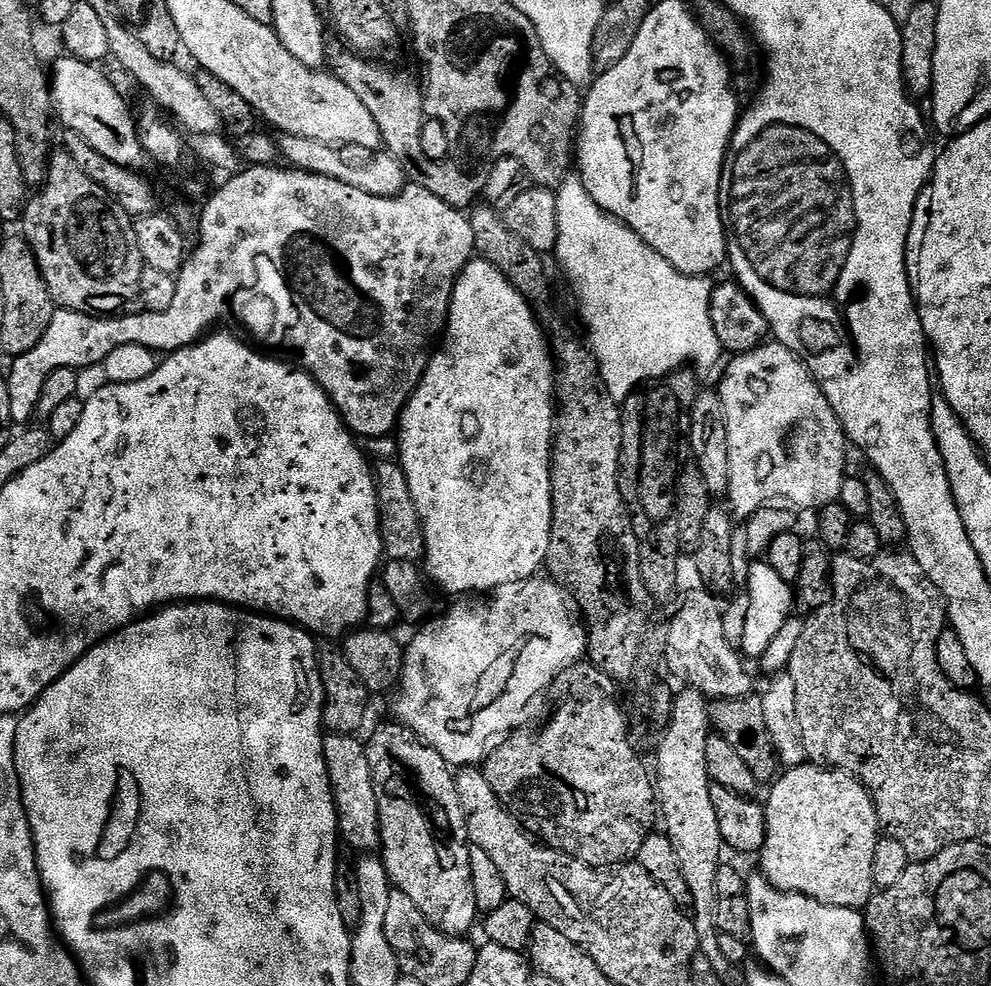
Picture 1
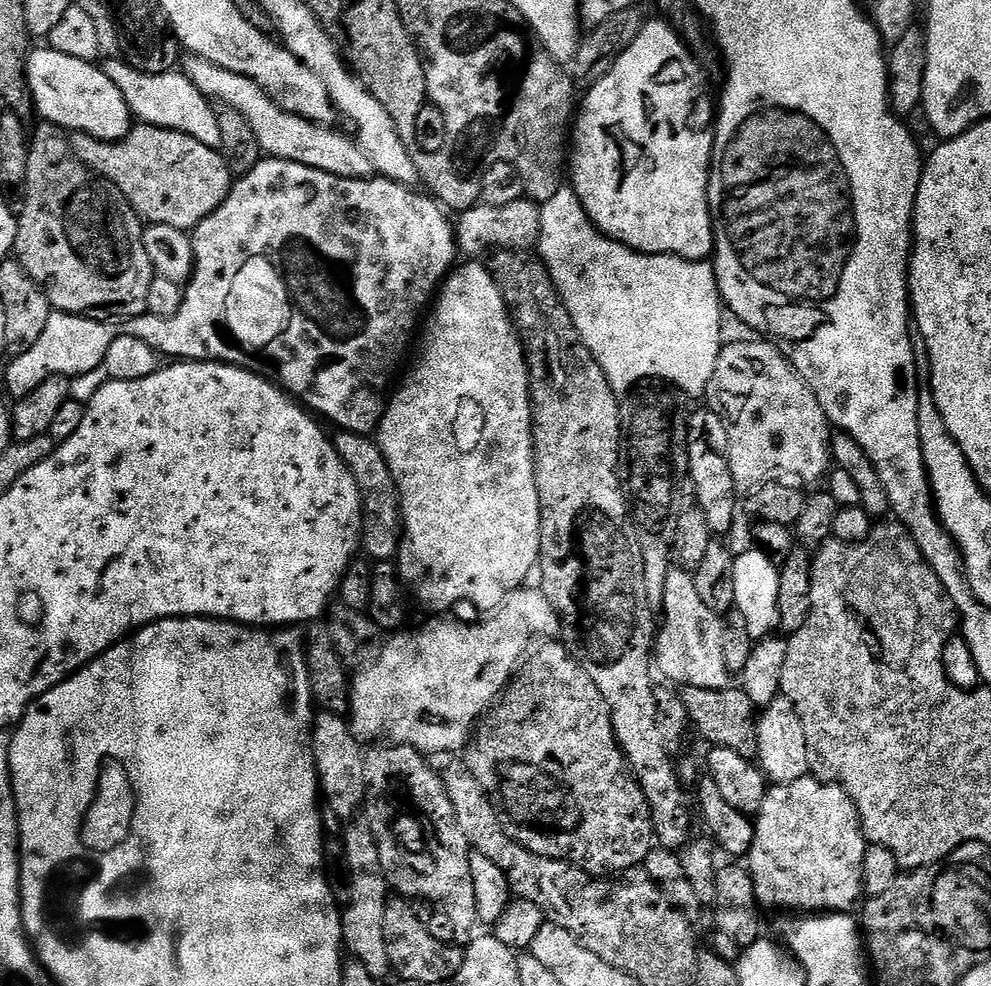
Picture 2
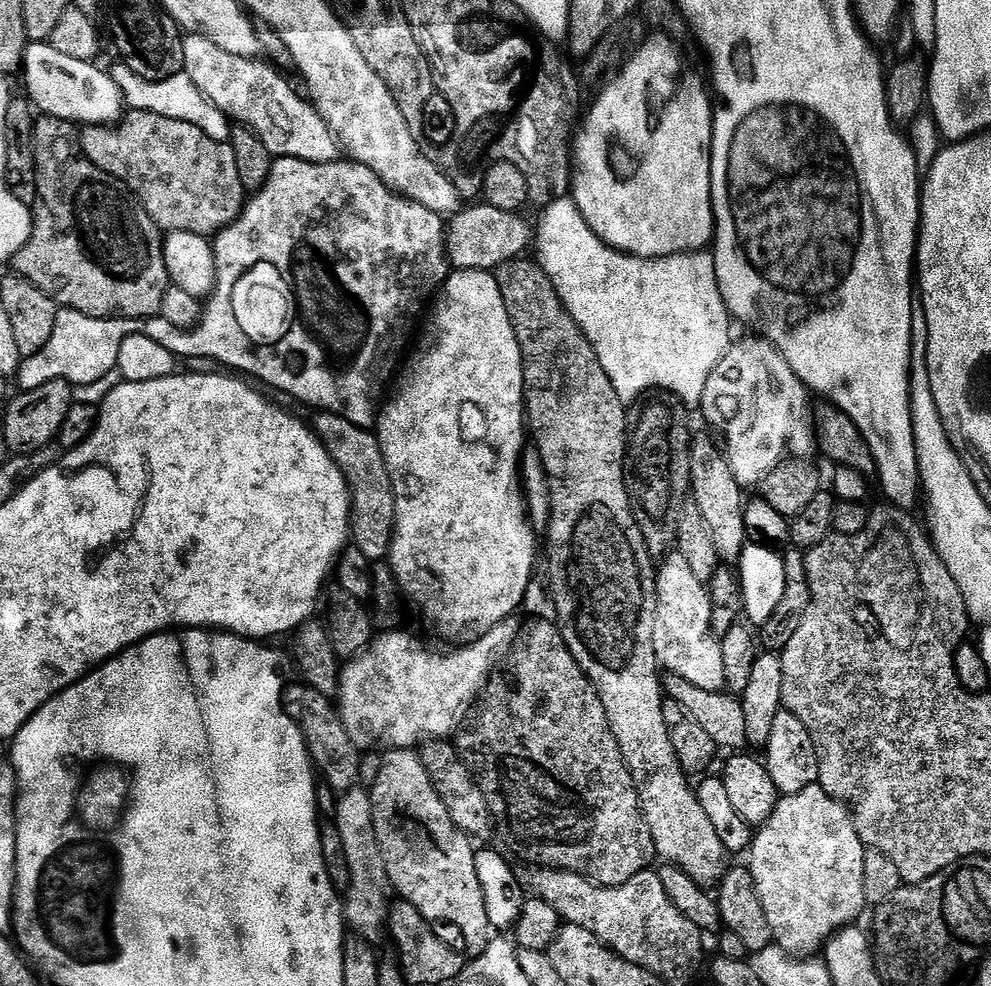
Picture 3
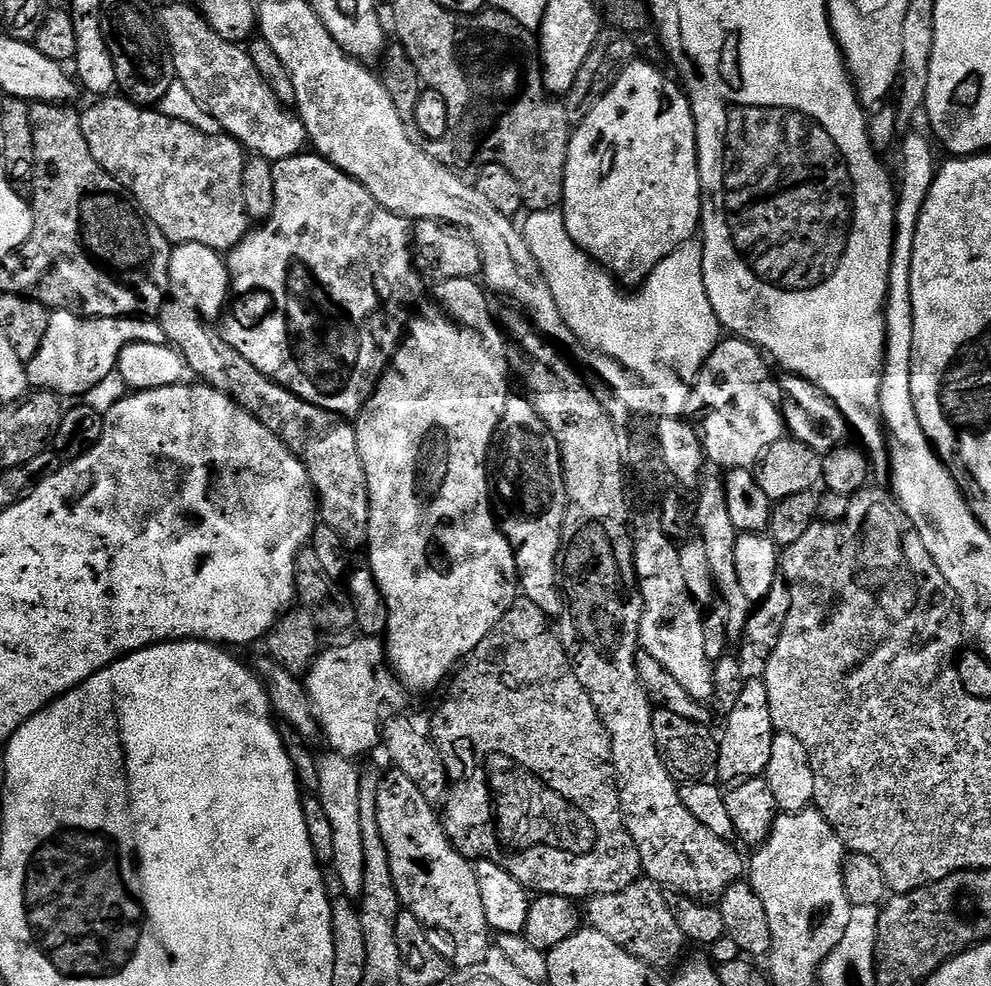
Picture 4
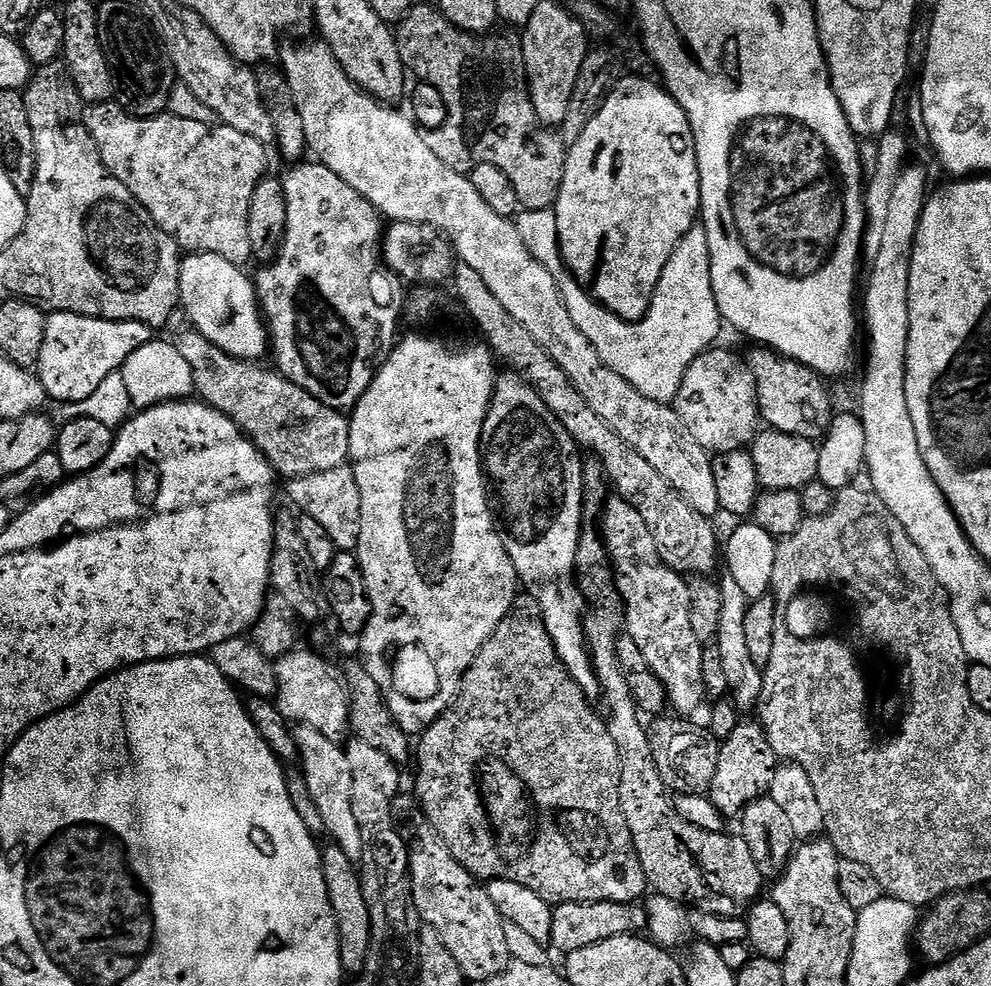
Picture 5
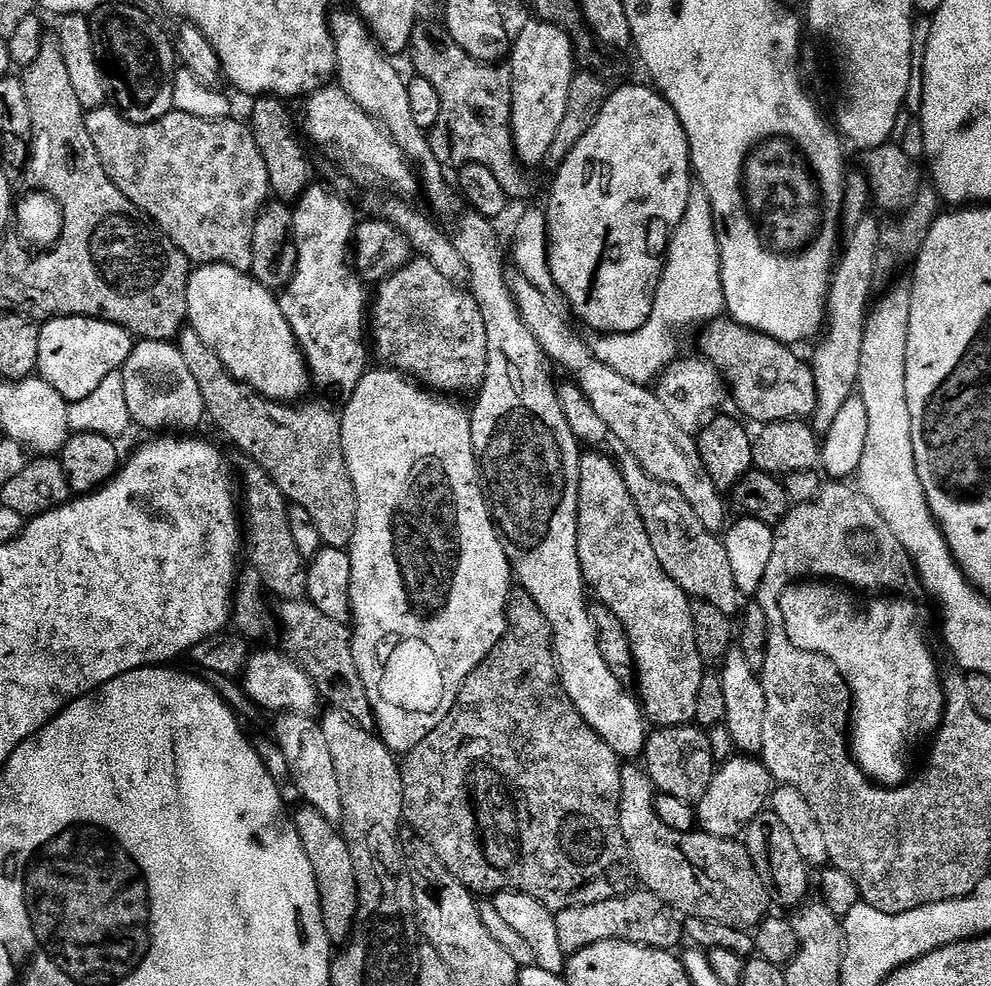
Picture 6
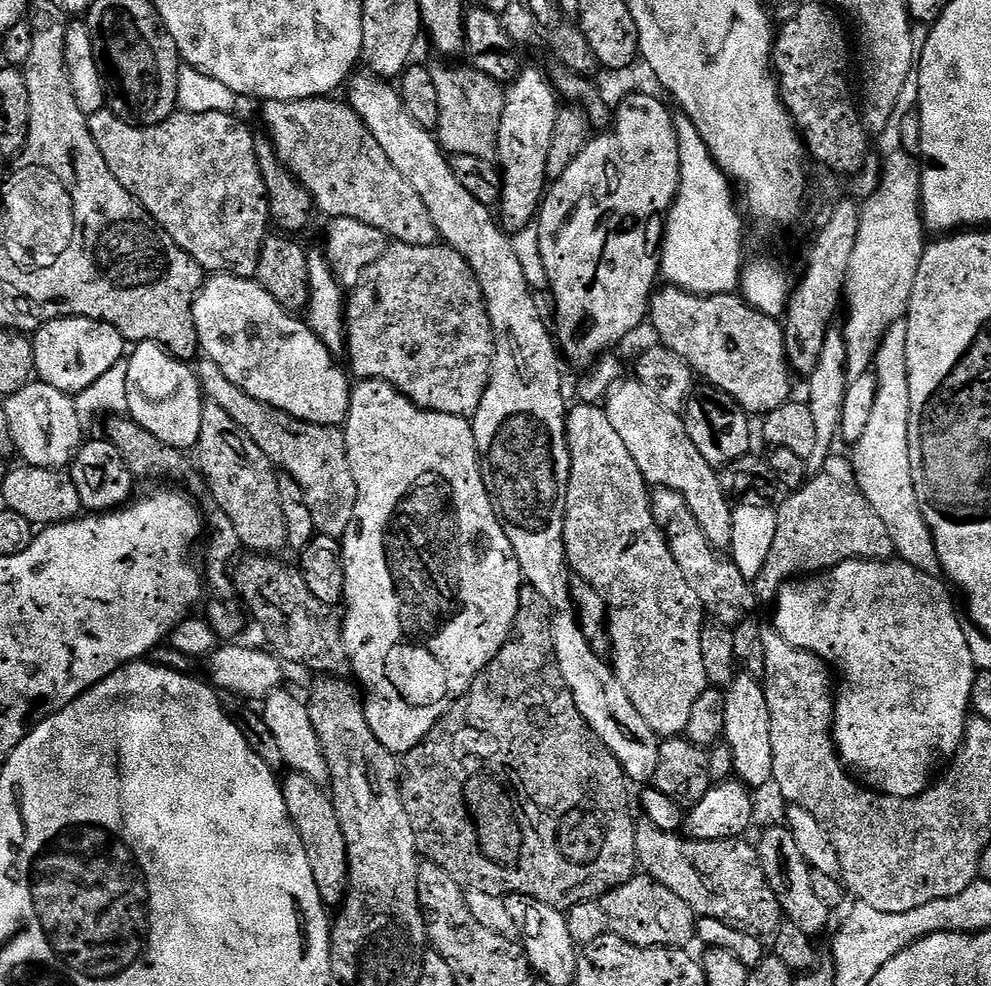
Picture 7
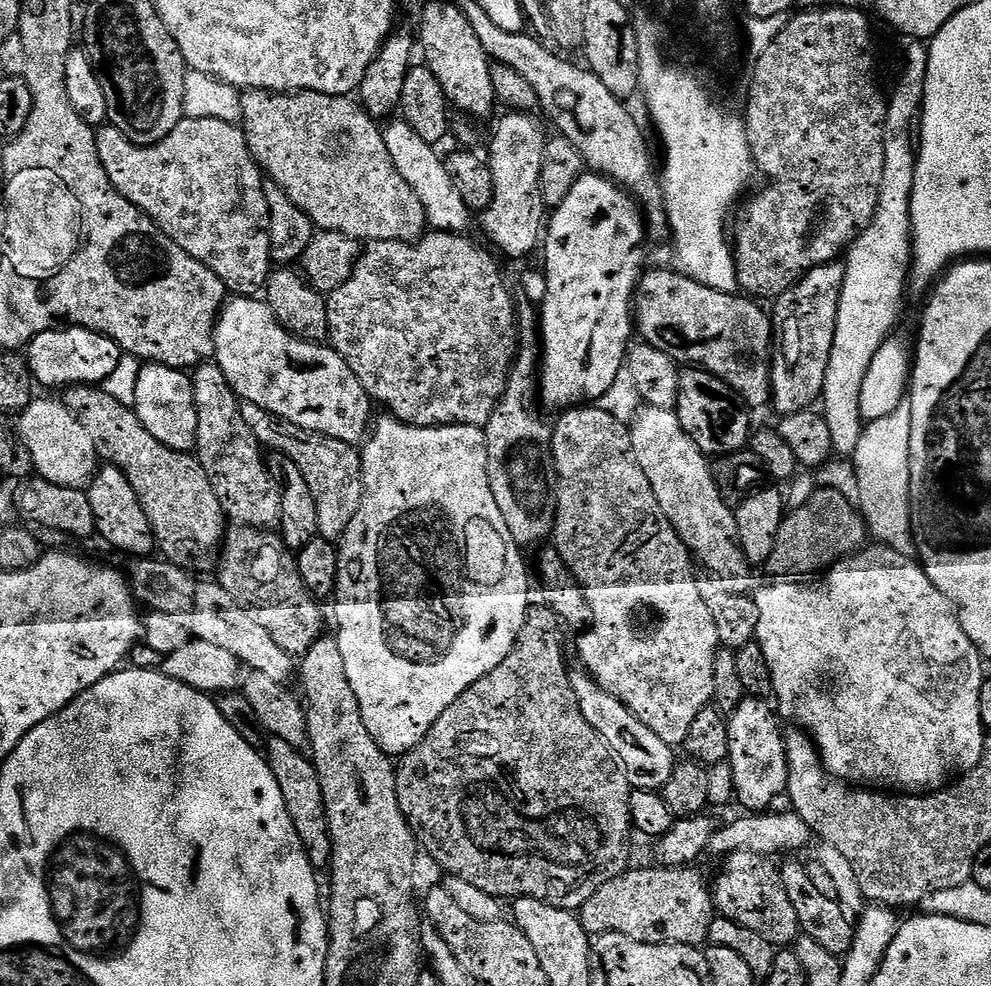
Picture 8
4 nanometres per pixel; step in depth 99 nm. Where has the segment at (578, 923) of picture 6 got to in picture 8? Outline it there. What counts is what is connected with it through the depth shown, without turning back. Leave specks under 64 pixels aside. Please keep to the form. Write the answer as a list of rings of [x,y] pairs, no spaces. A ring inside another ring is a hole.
[[[696,866],[651,867],[633,867],[606,882],[606,886],[578,910],[580,924],[589,934],[617,932],[639,944],[703,945],[714,919],[709,881],[704,881]]]

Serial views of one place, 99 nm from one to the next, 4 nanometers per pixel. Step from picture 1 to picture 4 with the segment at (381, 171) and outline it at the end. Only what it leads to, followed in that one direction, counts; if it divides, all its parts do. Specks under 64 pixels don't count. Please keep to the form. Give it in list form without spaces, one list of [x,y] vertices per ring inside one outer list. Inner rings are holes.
[[[191,3],[188,4],[168,4],[161,10],[160,20],[158,16],[158,27],[166,37],[168,50],[172,53],[175,79],[182,86],[186,86],[186,90],[190,90],[190,94],[194,94],[194,98],[202,102],[204,109],[214,114],[214,118],[218,118],[221,129],[235,140],[239,140],[249,153],[265,156],[273,162],[301,155],[308,144],[308,135],[299,115],[289,110],[282,102],[278,102],[274,94],[270,94],[270,86],[266,86],[262,74],[258,74],[254,62],[250,62],[243,47],[219,36],[199,11]]]

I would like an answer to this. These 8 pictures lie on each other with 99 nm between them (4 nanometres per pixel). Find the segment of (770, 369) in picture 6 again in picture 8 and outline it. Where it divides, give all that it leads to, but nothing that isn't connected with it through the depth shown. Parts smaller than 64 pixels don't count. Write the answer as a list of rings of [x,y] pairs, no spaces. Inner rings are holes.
[[[671,267],[651,268],[641,275],[634,297],[634,324],[639,339],[662,350],[681,365],[704,368],[710,374],[722,378],[722,382],[729,384],[749,409],[755,410],[763,404],[767,405],[772,394],[770,357],[774,343],[769,313],[763,312],[756,305],[759,303],[747,295],[702,286]]]

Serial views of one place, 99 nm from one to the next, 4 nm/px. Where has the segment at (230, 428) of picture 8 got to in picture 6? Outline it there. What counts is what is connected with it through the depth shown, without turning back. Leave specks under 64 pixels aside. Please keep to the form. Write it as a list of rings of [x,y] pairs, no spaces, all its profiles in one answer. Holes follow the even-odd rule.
[[[248,462],[242,480],[242,528],[246,533],[246,552],[252,555],[251,567],[262,574],[265,589],[281,601],[301,599],[308,591],[308,564],[306,557],[294,542],[290,531],[290,502],[278,486],[257,464]]]

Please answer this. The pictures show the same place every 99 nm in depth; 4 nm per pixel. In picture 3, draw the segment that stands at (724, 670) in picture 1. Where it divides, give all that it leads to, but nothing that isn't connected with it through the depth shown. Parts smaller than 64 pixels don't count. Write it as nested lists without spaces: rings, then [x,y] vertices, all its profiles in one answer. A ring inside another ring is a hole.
[[[672,554],[664,560],[660,573],[656,576],[656,596],[654,592],[654,611],[652,614],[652,645],[657,665],[676,675],[677,681],[685,680],[690,686],[698,686],[698,690],[724,692],[724,671],[722,670],[722,650],[720,640],[712,635],[710,626],[710,598],[707,587],[694,578],[690,566],[686,566],[686,558]]]

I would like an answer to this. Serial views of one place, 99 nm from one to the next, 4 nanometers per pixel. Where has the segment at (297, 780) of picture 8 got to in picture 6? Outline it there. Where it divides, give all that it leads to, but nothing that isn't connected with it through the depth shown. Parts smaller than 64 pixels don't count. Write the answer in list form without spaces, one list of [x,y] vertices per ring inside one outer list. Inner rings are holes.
[[[304,806],[300,810],[300,813],[295,813],[294,823],[302,838],[306,858],[310,858],[310,866],[314,866],[326,934],[333,946],[343,946],[352,938],[360,909],[360,887],[354,870],[354,858],[350,858],[350,846],[337,825],[331,824],[322,813],[312,807]]]

